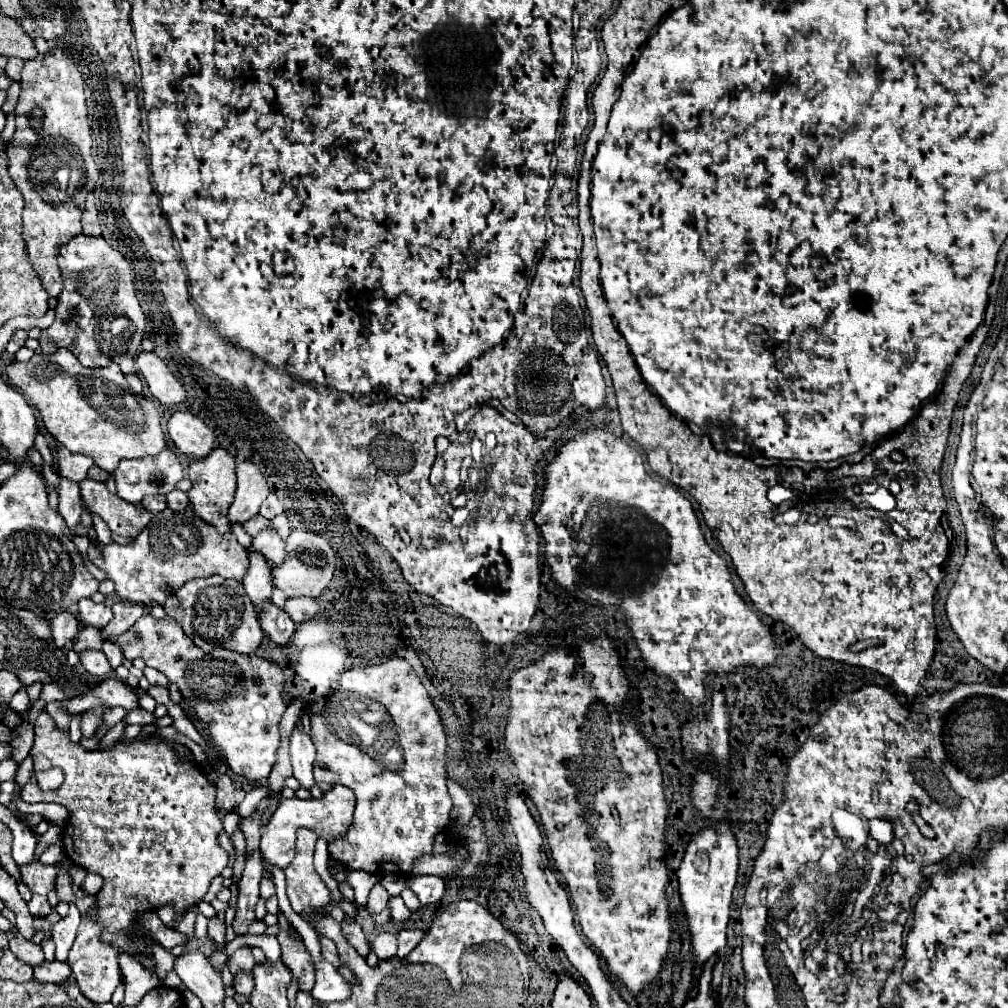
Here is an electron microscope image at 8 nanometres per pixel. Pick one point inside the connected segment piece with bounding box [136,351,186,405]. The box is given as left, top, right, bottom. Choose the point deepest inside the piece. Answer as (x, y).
(163, 385)

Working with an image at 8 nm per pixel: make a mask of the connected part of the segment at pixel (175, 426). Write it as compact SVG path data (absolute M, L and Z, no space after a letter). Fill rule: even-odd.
M174 413L168 421L168 435L180 453L196 459L210 455L214 449L214 433L192 413Z

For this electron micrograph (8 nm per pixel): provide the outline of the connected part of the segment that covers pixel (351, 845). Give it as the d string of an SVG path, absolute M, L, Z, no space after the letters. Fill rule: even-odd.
M392 657L382 665L370 665L370 667L352 667L348 671L342 673L342 681L338 685L338 689L322 701L320 709L310 713L310 725L312 725L312 741L316 745L316 761L314 761L314 779L316 785L326 793L330 791L334 785L344 785L348 789L354 791L356 795L356 811L354 811L354 821L350 825L350 829L346 831L344 837L338 839L330 839L328 841L328 851L330 857L344 863L348 869L358 869L358 871L366 871L366 873L374 873L374 875L382 875L382 873L396 873L396 875L408 875L412 869L414 859L418 859L424 853L432 851L432 841L434 835L440 833L446 825L448 825L448 813L452 807L452 799L448 795L446 789L446 731L440 719L440 713L434 705L434 699L428 695L426 687L422 685L420 677L416 675L416 671L412 669L412 665L402 659L402 657Z

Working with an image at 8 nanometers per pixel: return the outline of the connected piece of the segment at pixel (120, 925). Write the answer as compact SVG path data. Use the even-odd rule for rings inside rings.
M42 711L34 723L34 745L30 753L34 755L34 771L60 767L64 771L64 783L54 791L42 791L36 777L30 777L22 789L22 799L28 803L54 801L66 805L70 811L70 821L64 827L66 855L74 865L104 877L104 887L96 895L98 915L82 915L82 923L68 955L68 965L82 995L92 1003L102 1005L112 999L116 985L122 981L122 971L118 965L118 953L122 949L102 943L100 931L128 931L140 935L136 929L138 917L146 911L158 909L162 903L174 903L176 913L182 915L188 907L202 901L212 879L218 877L226 867L228 853L218 843L222 821L214 809L216 787L208 783L200 767L190 761L178 761L172 743L166 739L142 739L132 743L116 743L106 751L86 751L84 747L72 743L68 733L60 731L46 711Z

